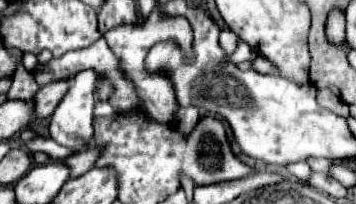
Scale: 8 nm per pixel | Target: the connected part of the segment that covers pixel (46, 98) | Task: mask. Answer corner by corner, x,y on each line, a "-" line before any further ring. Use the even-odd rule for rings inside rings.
65,78
65,80
51,82
47,86
41,86
39,92
35,94
35,116
37,118
51,116
55,112
55,108
59,106
59,102
63,100
63,94
69,90
71,82
73,82
73,78

